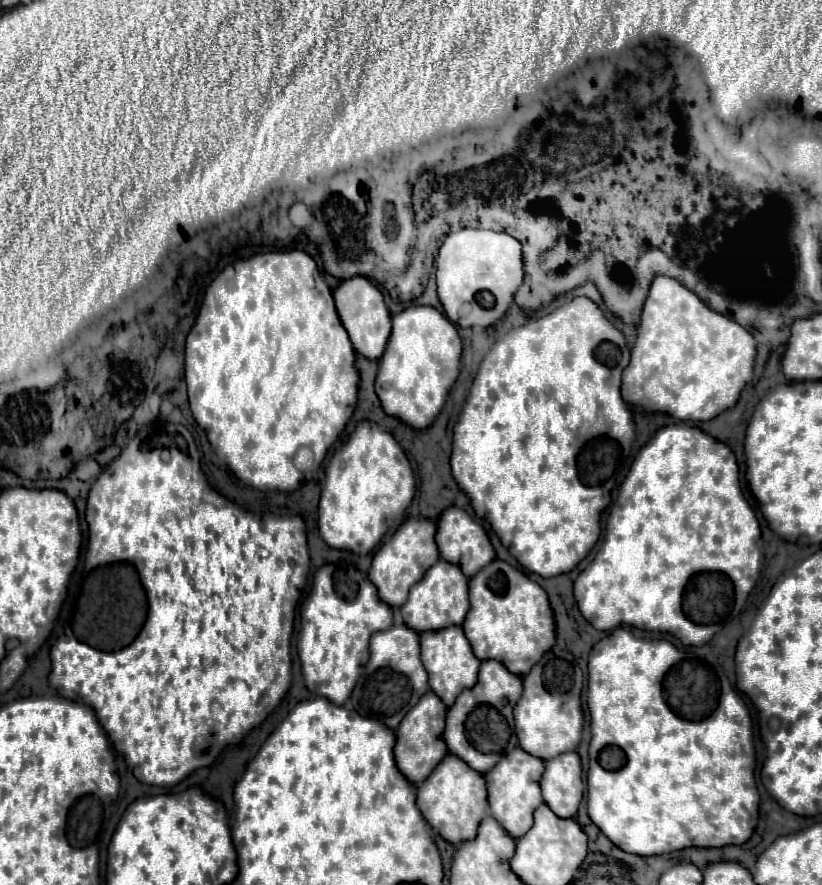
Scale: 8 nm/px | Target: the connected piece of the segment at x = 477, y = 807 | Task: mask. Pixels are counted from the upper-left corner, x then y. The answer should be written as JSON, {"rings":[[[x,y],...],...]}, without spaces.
{"rings":[[[446,754],[440,766],[432,770],[432,774],[418,786],[416,804],[424,816],[424,820],[450,844],[458,846],[476,838],[478,826],[488,812],[486,802],[486,784],[484,776],[476,774],[472,768],[464,766],[460,758]]]}

